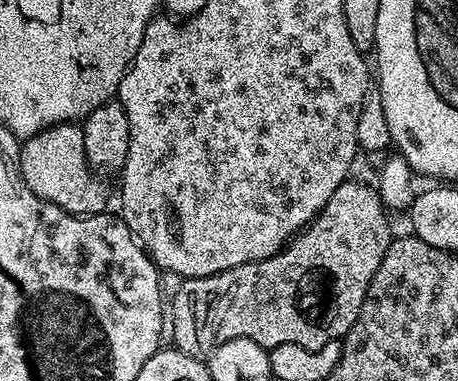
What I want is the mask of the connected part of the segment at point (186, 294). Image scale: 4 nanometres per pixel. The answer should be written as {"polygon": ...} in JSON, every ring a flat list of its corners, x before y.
{"polygon":[[348,178,343,181,341,186,337,186,337,190,333,190,333,198,329,198,329,202,325,202,322,212,298,236,288,240,286,246,277,254,257,262,233,266,233,270,225,270,221,274,193,276,184,279,174,289,173,295,175,297,172,300,170,297,169,300,169,336,175,339,172,340,174,347,190,356,206,358,210,356,214,348,221,346,225,342,233,342,233,338,249,338,268,350,282,344,305,346,305,350,317,350,318,348,323,348,325,342,342,341,343,337,347,335,347,331,353,326,353,322,357,322,357,314,361,314,361,306,365,302,365,294,369,290,369,282,373,282,373,274,377,274,377,266,381,266,381,262,387,253,387,248,393,239,391,224,387,221,389,212,384,207,378,191,372,185,370,188,369,185,362,184,361,181,355,179]]}

